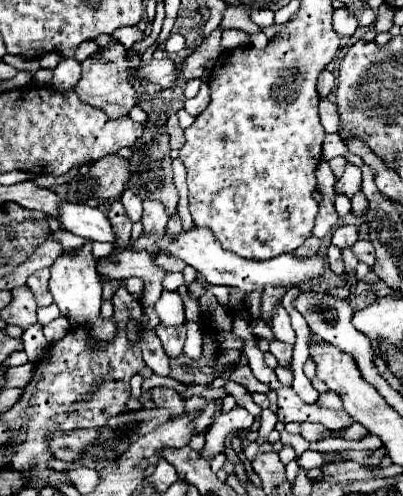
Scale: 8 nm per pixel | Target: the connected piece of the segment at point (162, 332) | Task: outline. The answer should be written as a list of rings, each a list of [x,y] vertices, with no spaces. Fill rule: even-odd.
[[[157,325],[155,331],[157,331],[157,337],[163,343],[165,353],[171,359],[179,359],[179,355],[183,353],[183,345],[185,345],[185,325],[175,325],[175,327]]]

